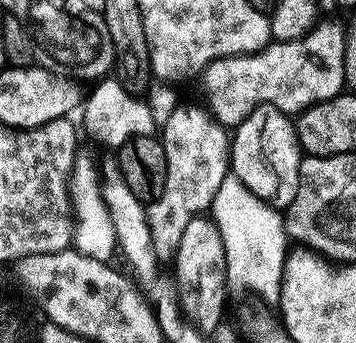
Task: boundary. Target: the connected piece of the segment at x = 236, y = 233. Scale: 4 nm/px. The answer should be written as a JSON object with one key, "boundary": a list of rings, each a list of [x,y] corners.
{"boundary":[[[231,174],[225,176],[222,186],[218,186],[218,194],[212,203],[210,216],[216,221],[216,229],[220,231],[224,243],[224,256],[228,259],[229,265],[233,269],[241,268],[248,275],[250,283],[260,284],[256,288],[257,297],[268,302],[279,301],[280,285],[284,278],[284,258],[290,247],[290,240],[286,235],[285,217],[277,209],[259,200],[237,176]]]}

